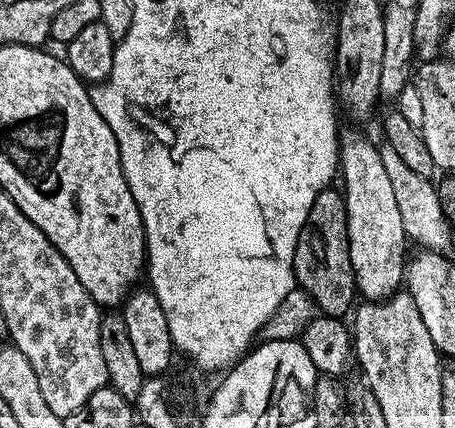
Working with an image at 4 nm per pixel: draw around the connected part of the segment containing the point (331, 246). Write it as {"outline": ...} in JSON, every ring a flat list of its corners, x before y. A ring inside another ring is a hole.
{"outline":[[327,187,309,209,299,234,294,257,296,284,310,297,322,314,343,319,352,314,357,303,353,261,349,259,349,225,342,190]]}

